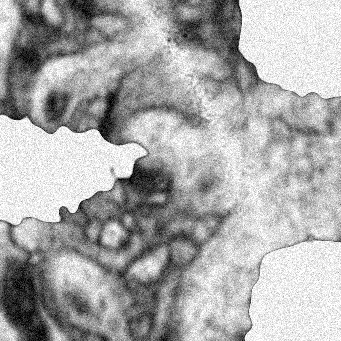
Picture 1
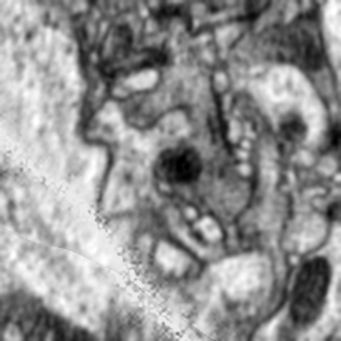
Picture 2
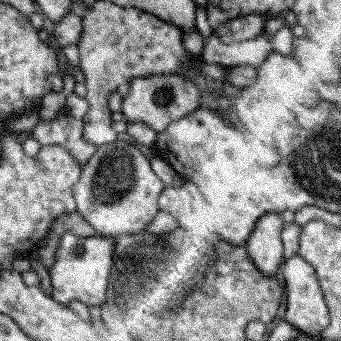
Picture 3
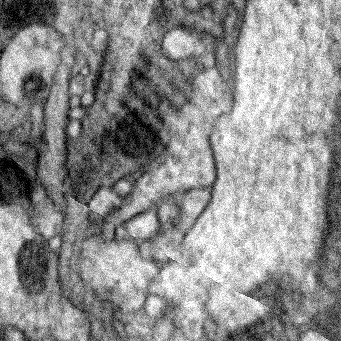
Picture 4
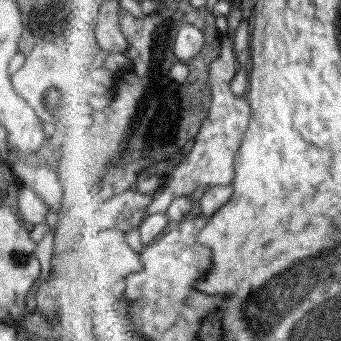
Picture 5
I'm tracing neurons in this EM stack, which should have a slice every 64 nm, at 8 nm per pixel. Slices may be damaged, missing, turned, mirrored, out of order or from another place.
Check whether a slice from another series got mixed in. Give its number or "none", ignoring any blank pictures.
3

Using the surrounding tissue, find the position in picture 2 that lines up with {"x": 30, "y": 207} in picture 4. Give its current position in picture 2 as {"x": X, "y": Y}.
{"x": 324, "y": 228}

